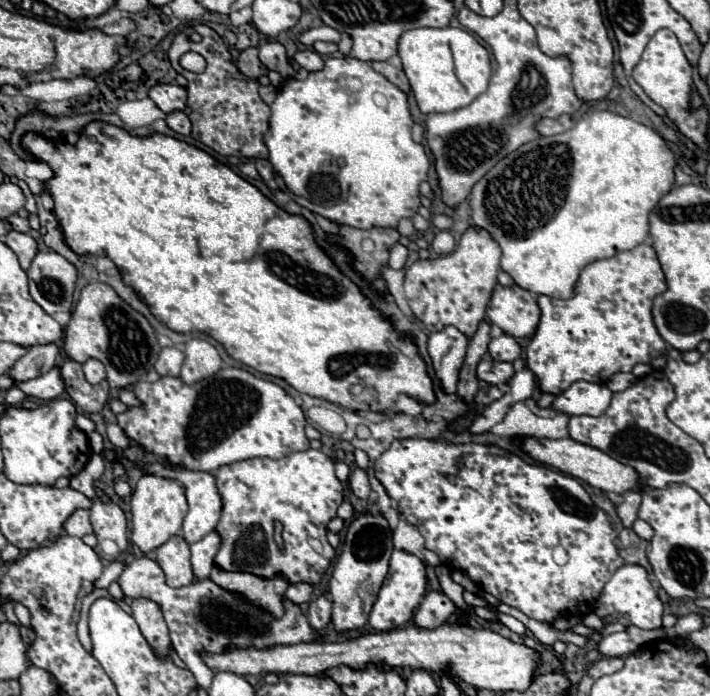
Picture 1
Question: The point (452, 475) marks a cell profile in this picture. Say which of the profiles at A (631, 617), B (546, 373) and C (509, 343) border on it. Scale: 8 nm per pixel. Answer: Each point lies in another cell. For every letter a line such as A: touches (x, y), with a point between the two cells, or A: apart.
A: touches (601, 591)
B: apart
C: apart

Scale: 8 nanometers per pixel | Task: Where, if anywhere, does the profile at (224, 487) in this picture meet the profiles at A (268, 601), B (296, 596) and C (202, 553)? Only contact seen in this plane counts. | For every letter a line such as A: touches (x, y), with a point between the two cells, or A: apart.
A: touches (253, 574)
B: touches (303, 582)
C: touches (219, 546)

